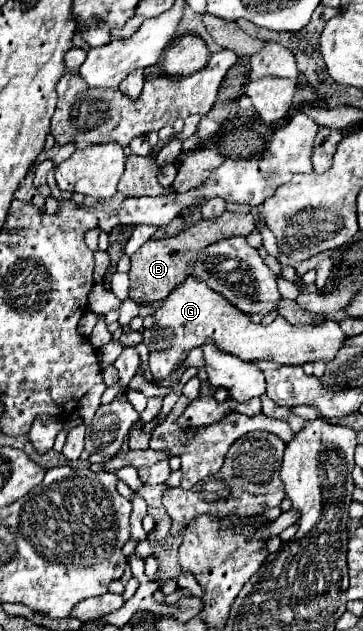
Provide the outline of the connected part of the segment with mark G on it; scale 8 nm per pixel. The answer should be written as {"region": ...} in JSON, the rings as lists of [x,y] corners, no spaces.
{"region":[[[187,278],[181,286],[177,286],[165,300],[163,306],[153,314],[155,316],[155,326],[149,330],[143,330],[143,342],[147,344],[151,356],[149,356],[149,370],[153,374],[153,378],[165,378],[175,364],[183,358],[183,354],[187,354],[189,350],[201,346],[207,338],[215,340],[215,344],[223,350],[229,352],[245,362],[251,360],[275,360],[279,364],[303,364],[303,362],[313,362],[313,360],[323,360],[329,362],[335,358],[339,346],[343,344],[343,340],[347,338],[343,334],[343,330],[339,328],[339,324],[335,320],[325,320],[323,324],[317,326],[309,326],[309,324],[289,324],[283,316],[277,316],[273,322],[263,324],[263,322],[253,322],[251,316],[247,316],[245,312],[239,312],[229,300],[225,300],[221,294],[211,292],[211,288],[203,282],[197,282],[195,278]]]}

